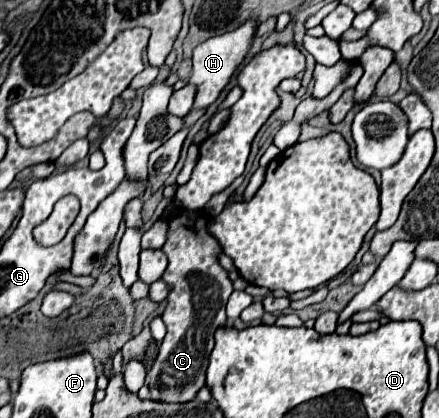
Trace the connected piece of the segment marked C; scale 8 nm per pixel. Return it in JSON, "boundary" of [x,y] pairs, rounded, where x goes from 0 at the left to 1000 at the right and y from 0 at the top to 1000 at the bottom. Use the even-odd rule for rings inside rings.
{"boundary":[[[408,502],[408,512],[385,526],[380,579],[367,593],[385,617],[385,636],[367,660],[390,689],[380,737],[371,746],[380,804],[362,828],[353,876],[335,890],[344,952],[353,957],[431,962],[444,952],[449,933],[467,923],[467,885],[485,837],[485,799],[517,770],[513,727],[531,699],[531,684],[522,651],[499,632],[508,593],[494,569],[472,555],[476,526],[481,522],[458,502]]]}

